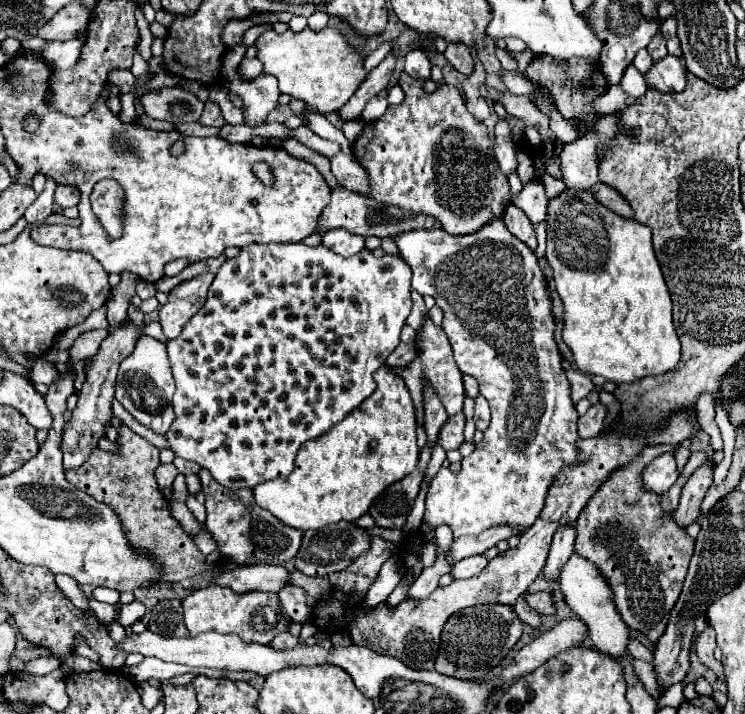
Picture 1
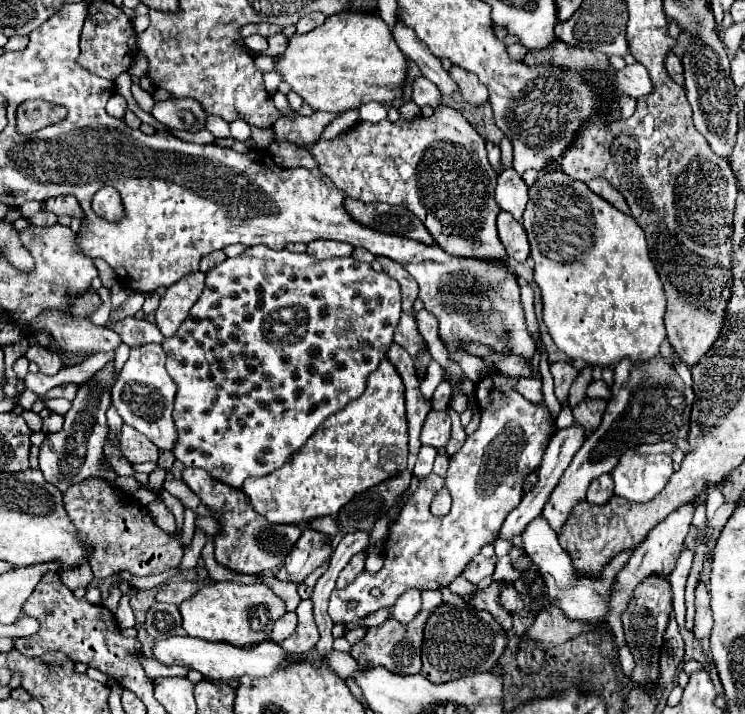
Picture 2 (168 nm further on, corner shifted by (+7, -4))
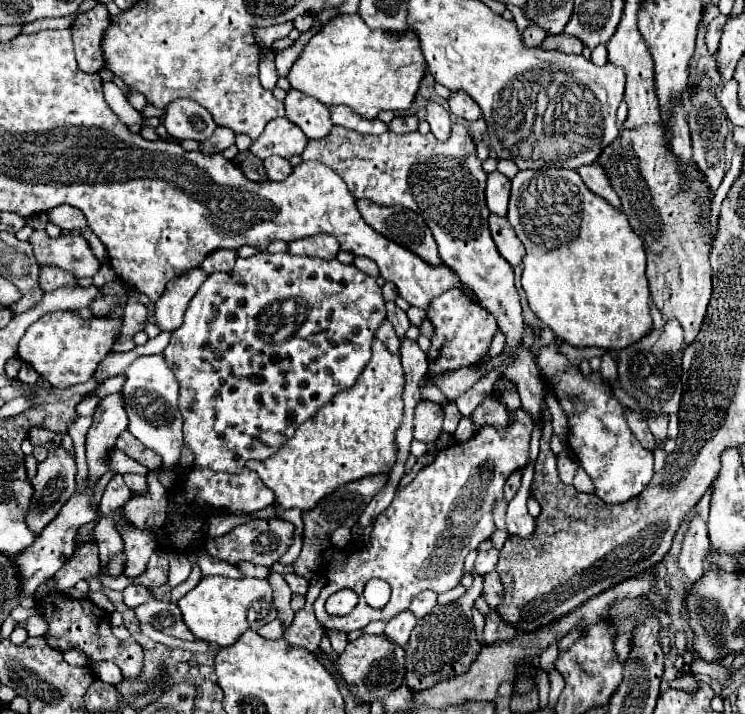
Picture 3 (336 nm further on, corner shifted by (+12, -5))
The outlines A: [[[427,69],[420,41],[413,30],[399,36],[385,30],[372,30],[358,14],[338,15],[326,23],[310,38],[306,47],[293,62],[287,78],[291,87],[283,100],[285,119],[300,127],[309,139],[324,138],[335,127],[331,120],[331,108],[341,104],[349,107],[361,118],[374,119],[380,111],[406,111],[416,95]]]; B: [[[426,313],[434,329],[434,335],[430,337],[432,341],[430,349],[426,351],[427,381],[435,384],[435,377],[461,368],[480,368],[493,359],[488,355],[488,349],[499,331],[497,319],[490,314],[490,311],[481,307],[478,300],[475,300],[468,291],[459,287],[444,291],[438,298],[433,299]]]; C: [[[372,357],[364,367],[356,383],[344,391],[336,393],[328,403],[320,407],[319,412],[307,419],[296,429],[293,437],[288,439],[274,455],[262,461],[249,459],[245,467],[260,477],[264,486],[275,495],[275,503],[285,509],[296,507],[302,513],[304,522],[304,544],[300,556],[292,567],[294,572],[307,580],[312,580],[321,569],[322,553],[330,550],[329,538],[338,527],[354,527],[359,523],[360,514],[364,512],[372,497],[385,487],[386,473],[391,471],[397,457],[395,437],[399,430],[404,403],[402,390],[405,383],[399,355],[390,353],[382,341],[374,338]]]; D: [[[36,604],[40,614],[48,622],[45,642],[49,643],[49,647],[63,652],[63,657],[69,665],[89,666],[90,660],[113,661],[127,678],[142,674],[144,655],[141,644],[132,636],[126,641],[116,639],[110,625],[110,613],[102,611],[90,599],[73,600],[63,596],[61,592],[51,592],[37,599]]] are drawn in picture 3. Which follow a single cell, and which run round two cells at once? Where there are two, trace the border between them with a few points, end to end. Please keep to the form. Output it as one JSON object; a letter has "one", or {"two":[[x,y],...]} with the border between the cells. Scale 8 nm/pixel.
{"A":{"two":[[292,88],[300,90],[308,97],[315,98],[330,108]]},"B":"one","C":{"two":[[385,474],[367,474],[354,481],[345,482],[326,494],[310,509],[302,511]]},"D":{"two":[[62,651],[72,647],[79,648],[91,659]]}}

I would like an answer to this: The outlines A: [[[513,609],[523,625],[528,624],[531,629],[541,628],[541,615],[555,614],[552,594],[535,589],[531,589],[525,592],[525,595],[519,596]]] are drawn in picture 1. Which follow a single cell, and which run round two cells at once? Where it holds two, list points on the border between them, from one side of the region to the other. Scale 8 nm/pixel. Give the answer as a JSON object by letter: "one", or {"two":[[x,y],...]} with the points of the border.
{"A":{"two":[[525,595],[524,600],[541,614]]}}

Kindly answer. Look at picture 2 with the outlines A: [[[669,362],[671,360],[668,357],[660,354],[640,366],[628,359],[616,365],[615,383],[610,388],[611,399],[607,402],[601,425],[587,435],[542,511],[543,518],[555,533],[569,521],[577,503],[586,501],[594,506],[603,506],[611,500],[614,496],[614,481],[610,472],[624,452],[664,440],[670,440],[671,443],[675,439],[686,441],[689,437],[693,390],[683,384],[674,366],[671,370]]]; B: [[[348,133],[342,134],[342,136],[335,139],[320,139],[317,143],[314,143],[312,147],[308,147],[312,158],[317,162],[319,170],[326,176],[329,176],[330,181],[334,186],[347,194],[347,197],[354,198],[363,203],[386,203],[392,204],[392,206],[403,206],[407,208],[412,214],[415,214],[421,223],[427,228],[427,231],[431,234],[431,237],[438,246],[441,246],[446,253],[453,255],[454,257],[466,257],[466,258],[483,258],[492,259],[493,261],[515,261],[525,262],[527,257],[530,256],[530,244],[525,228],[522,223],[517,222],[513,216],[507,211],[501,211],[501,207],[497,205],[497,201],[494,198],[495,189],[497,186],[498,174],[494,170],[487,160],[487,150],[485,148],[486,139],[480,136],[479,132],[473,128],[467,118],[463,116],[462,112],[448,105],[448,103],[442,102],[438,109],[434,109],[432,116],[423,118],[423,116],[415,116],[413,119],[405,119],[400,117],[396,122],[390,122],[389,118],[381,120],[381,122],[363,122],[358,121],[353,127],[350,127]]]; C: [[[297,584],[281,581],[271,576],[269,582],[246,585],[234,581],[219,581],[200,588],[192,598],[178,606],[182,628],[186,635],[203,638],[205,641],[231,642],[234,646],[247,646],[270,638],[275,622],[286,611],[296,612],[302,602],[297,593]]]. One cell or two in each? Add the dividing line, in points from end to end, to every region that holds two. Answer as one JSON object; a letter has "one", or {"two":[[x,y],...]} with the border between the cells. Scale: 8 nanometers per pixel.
{"A":{"two":[[609,473],[602,473],[589,483],[585,493],[586,500]]},"B":{"two":[[502,211],[496,216],[495,227],[498,238],[509,260]]},"C":{"two":[[265,582],[281,599],[286,610]]}}

